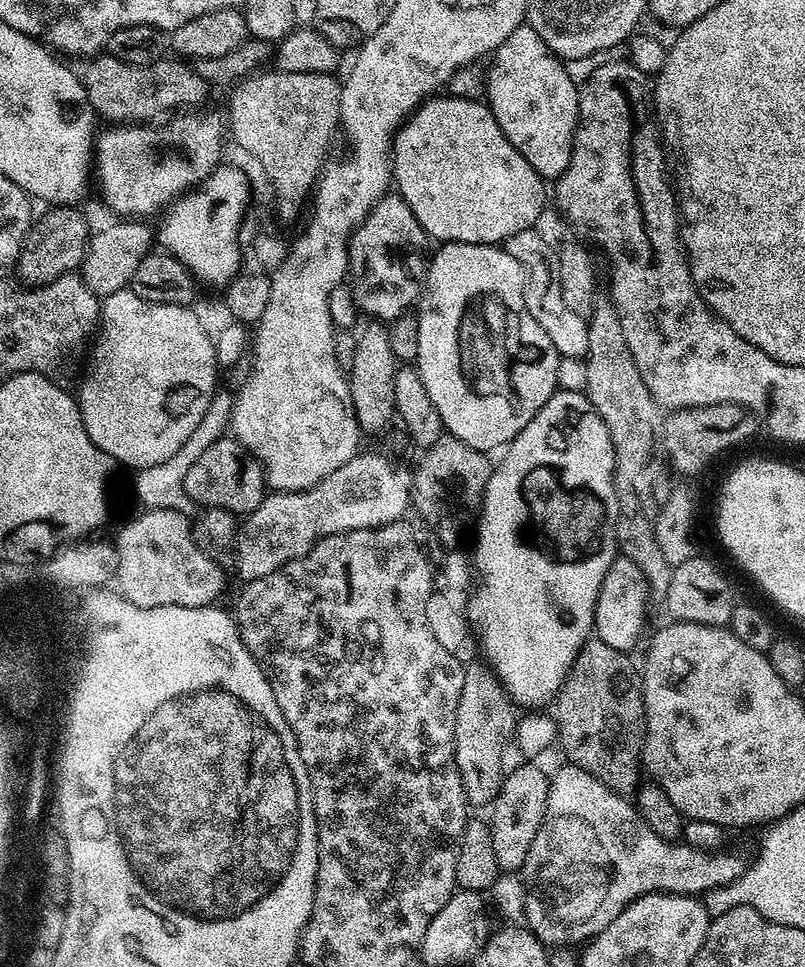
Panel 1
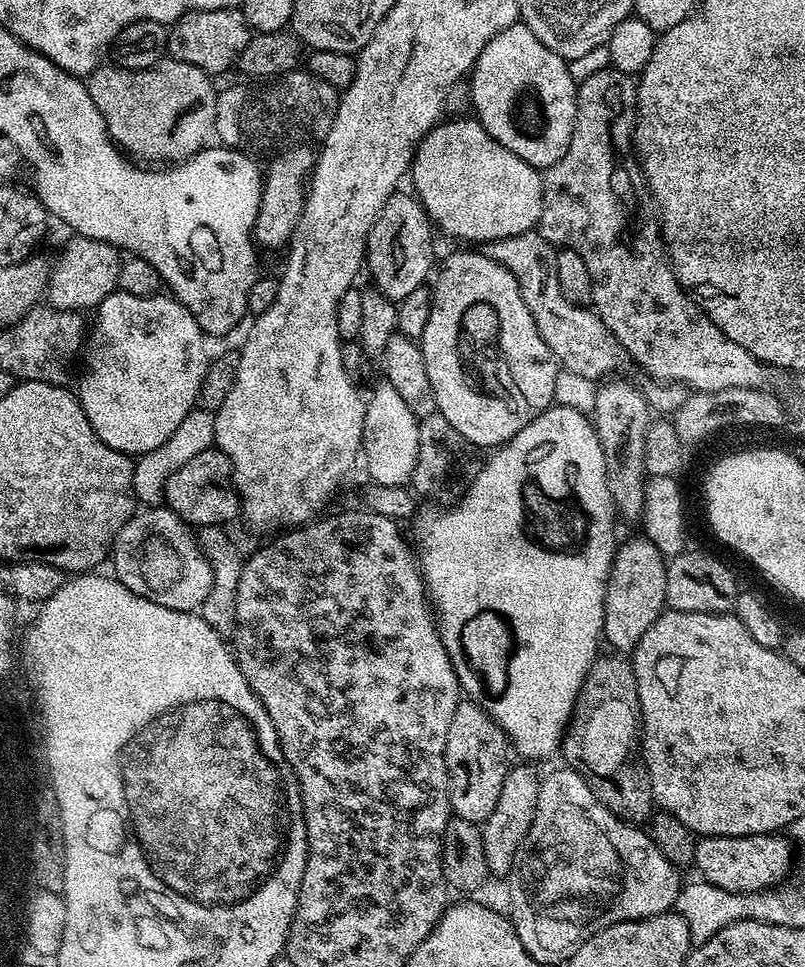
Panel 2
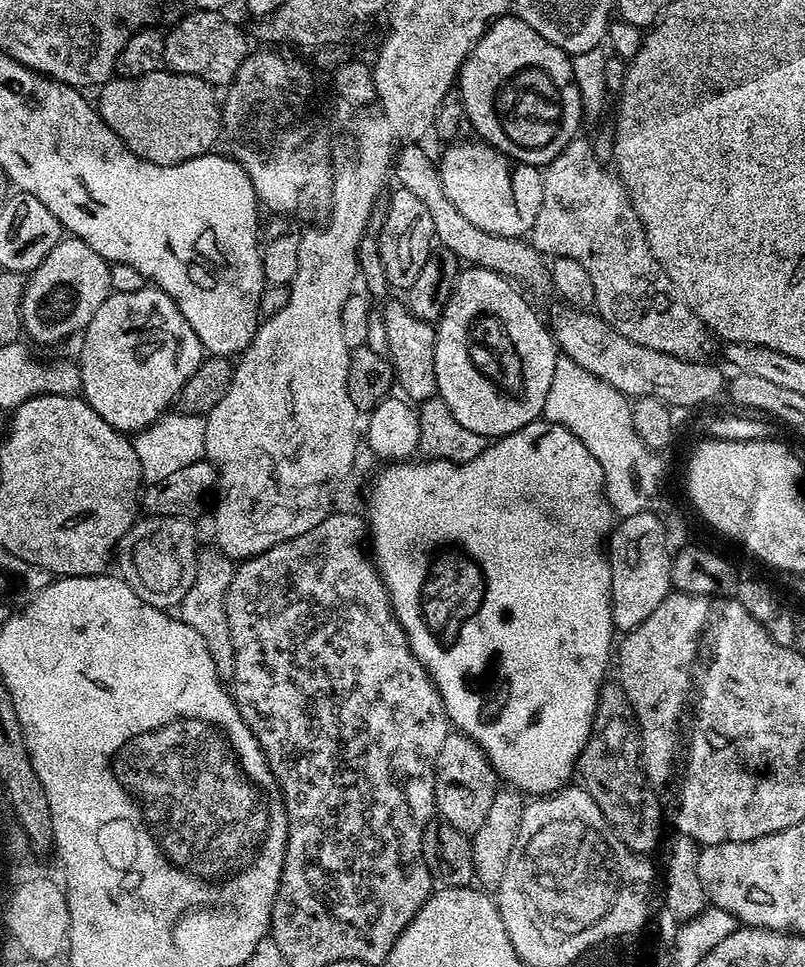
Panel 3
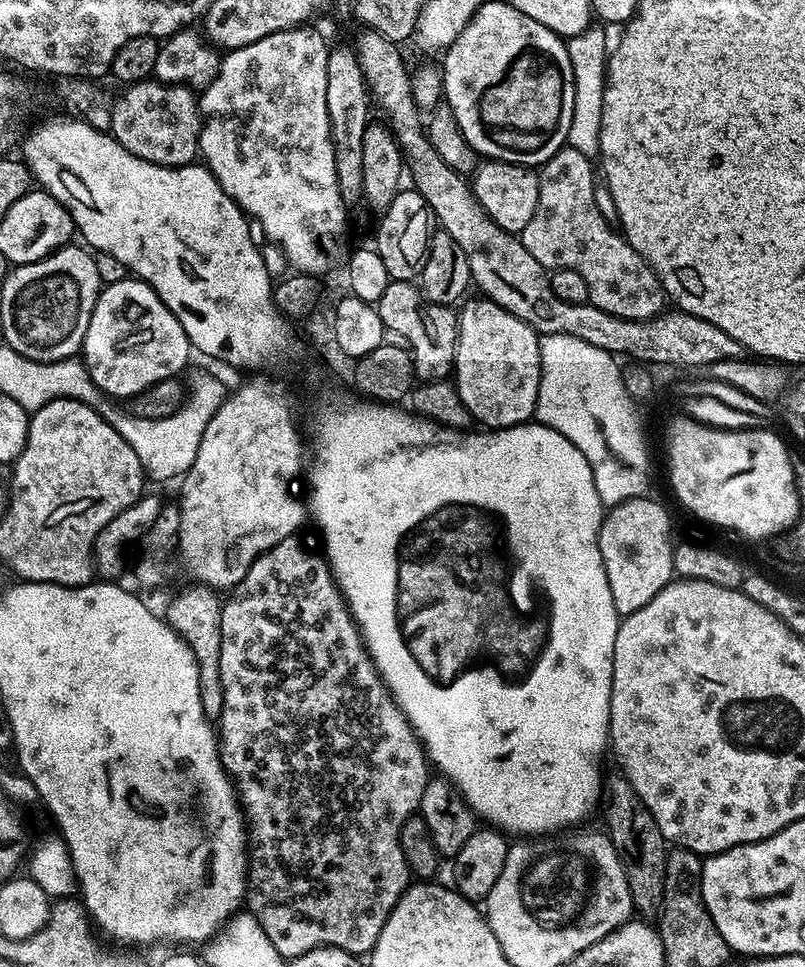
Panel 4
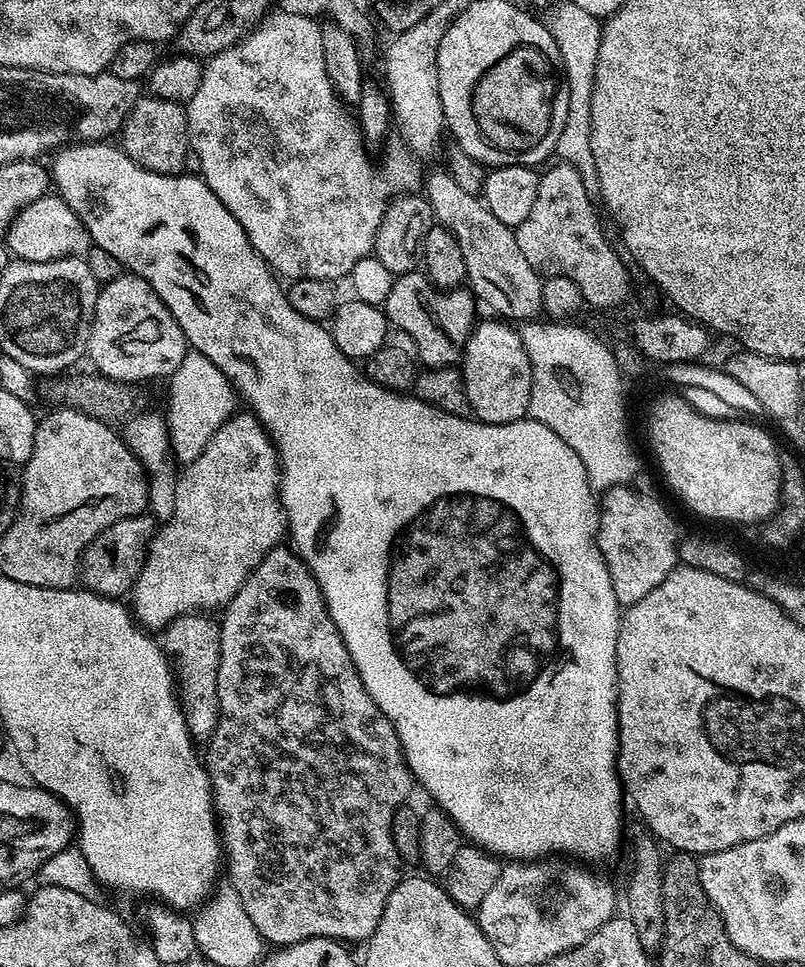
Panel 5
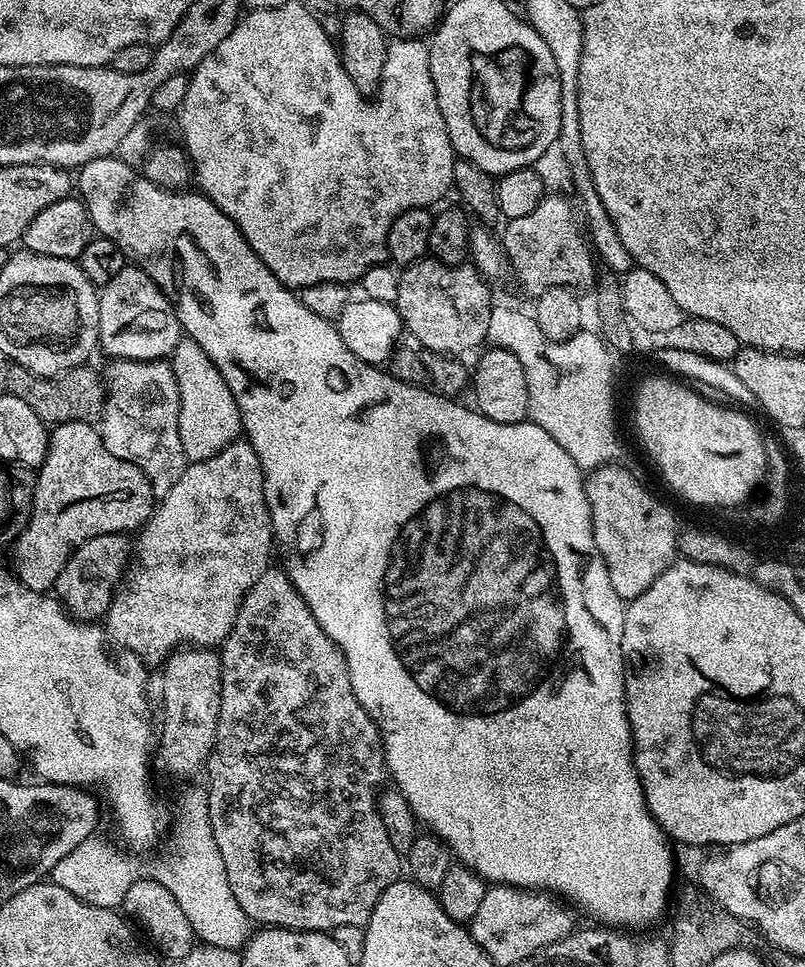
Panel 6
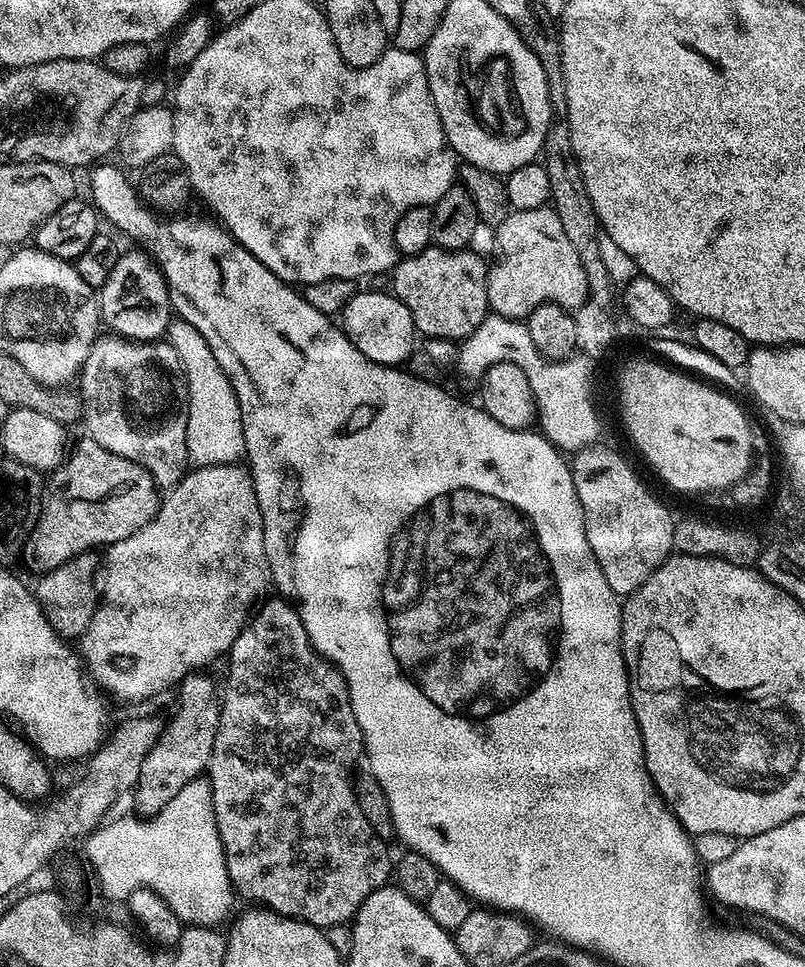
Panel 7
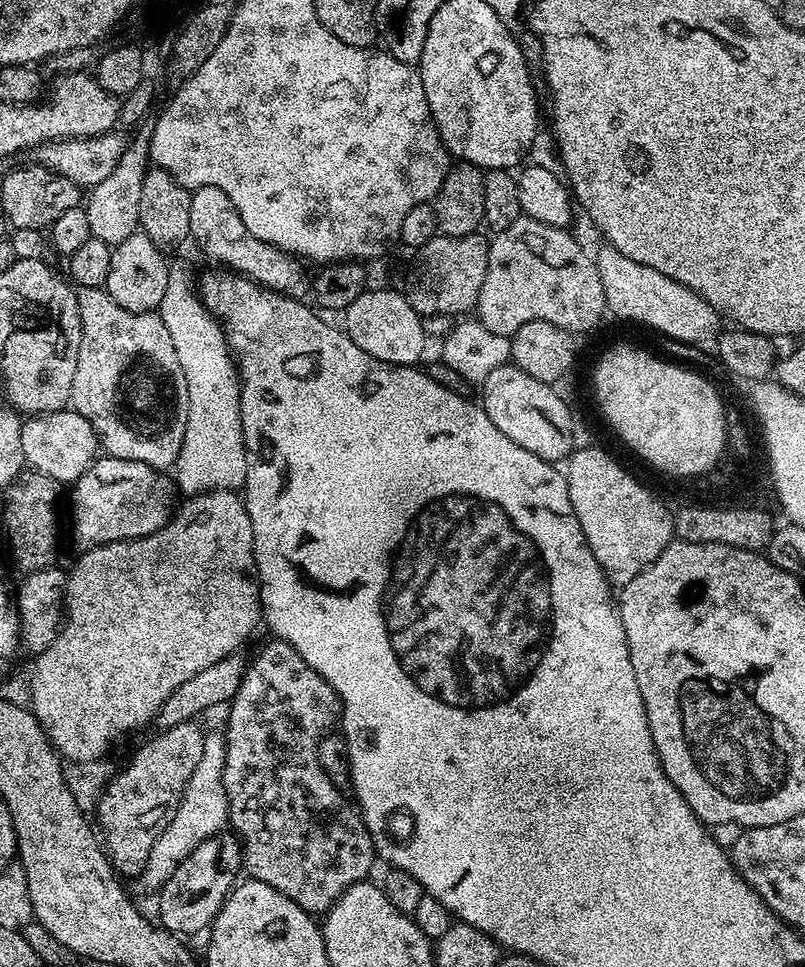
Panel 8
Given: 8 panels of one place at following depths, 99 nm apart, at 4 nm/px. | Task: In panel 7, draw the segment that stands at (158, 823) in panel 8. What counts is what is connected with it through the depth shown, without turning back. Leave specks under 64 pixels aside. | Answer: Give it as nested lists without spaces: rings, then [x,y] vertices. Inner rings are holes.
[[[208,674],[185,676],[178,685],[180,691],[180,709],[165,723],[164,732],[157,744],[145,756],[142,762],[142,774],[138,774],[138,782],[134,789],[136,796],[135,811],[141,817],[151,818],[182,790],[189,782],[197,779],[207,769],[210,754],[214,746],[214,734],[220,717],[220,700],[218,688],[212,685]]]

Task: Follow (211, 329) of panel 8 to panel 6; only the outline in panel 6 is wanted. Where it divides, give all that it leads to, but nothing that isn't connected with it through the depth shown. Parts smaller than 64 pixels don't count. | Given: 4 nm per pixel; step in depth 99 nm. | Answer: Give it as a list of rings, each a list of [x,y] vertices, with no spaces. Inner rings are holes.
[[[181,338],[176,343],[174,367],[180,395],[178,434],[182,438],[185,461],[214,458],[214,454],[241,435],[240,407],[236,405],[234,394],[230,394],[230,386],[226,386],[226,378],[222,378],[218,366],[210,362],[206,350],[202,350],[198,342]]]

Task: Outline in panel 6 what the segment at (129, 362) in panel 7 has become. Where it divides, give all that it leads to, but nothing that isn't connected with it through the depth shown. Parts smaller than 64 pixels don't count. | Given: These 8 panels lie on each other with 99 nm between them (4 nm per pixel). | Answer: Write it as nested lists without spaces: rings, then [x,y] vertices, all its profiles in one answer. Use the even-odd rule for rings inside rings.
[[[115,358],[107,361],[108,365],[102,368],[102,379],[104,381],[104,408],[98,417],[98,431],[102,442],[106,446],[106,450],[110,450],[110,454],[114,454],[114,458],[122,458],[126,462],[130,462],[134,466],[138,466],[138,470],[142,470],[142,474],[146,474],[146,478],[150,482],[150,490],[153,497],[163,498],[166,494],[170,494],[170,490],[174,490],[174,482],[178,482],[178,478],[184,473],[186,461],[184,451],[182,450],[182,438],[178,434],[178,414],[180,413],[180,395],[178,394],[178,382],[176,381],[175,367],[167,359],[162,360],[117,360]]]

